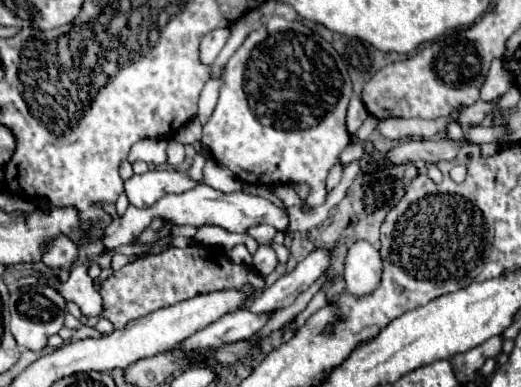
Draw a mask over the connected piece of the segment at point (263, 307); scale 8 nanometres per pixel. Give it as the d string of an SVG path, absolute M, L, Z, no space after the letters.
M322 249L310 253L302 263L298 263L298 267L292 273L280 277L274 285L266 287L260 295L256 295L248 309L252 313L270 315L278 309L292 305L294 299L302 291L306 291L320 277L320 273L328 267L330 255L332 255L330 251L322 251Z

